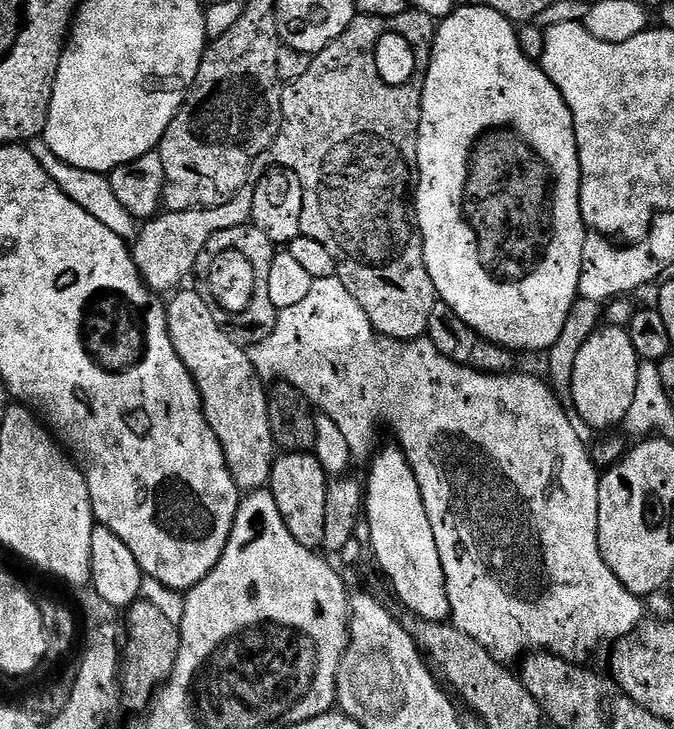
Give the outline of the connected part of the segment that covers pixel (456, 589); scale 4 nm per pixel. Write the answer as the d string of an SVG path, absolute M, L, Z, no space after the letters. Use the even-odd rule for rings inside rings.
M335 276L313 280L310 294L306 294L306 298L298 302L298 306L279 309L272 333L265 340L251 345L247 353L261 380L283 382L302 390L302 394L312 403L317 413L334 418L334 422L341 427L346 442L350 442L350 450L357 461L367 461L373 455L377 447L376 427L379 424L388 423L392 427L392 432L396 435L395 443L404 452L404 457L410 462L418 478L422 502L426 506L430 526L434 526L438 558L442 558L442 570L446 574L446 594L452 607L451 623L470 634L470 638L481 644L494 659L501 662L512 662L508 660L516 659L519 661L529 650L553 652L554 655L565 658L584 656L607 640L619 642L631 637L645 623L645 601L628 590L614 574L614 570L606 566L604 554L600 549L598 490L601 473L592 460L589 445L584 445L585 437L571 425L569 409L560 404L559 398L543 379L540 381L536 376L516 376L517 374L475 372L472 368L466 368L446 358L427 338L395 340L389 336L381 336L374 330L366 310L358 306L354 294L350 294L350 290L346 290L346 286L342 286L342 282Z

